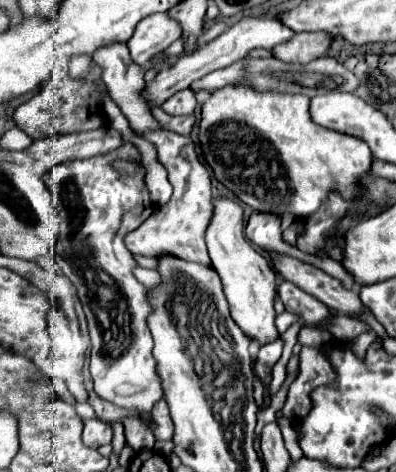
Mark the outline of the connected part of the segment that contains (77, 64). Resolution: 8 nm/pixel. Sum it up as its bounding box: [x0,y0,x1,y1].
[69,54,93,79]

